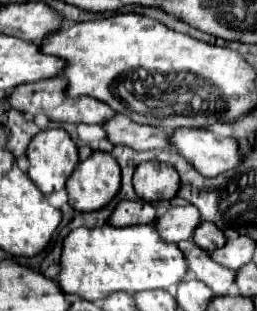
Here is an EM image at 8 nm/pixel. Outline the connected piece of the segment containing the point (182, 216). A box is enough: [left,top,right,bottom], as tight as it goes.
[155,206,201,242]

